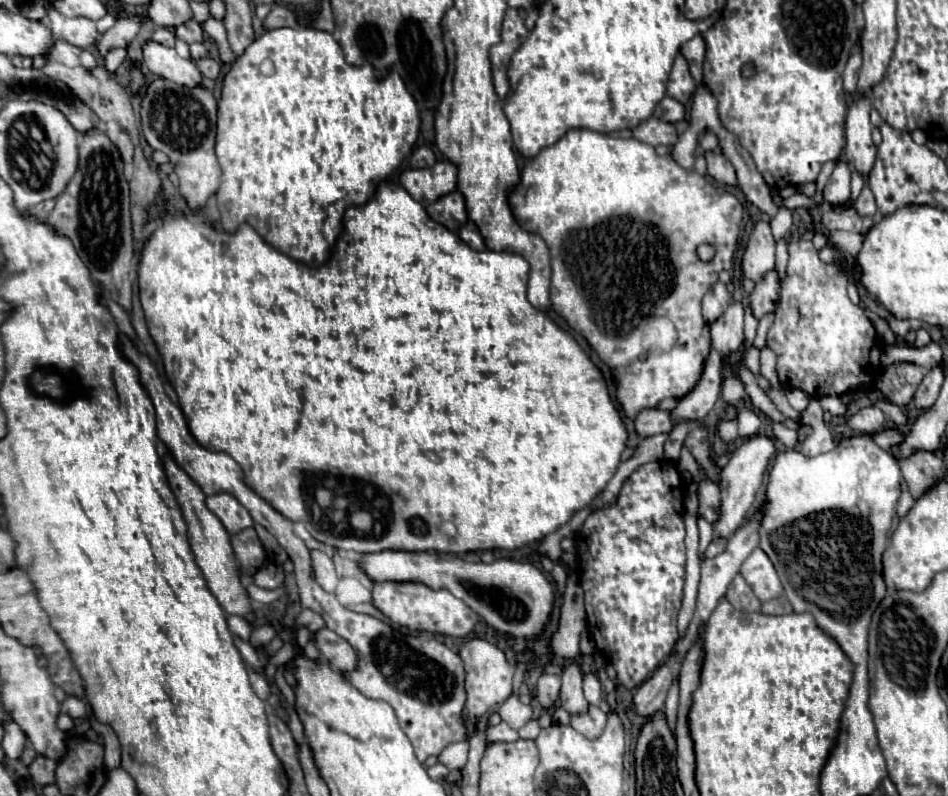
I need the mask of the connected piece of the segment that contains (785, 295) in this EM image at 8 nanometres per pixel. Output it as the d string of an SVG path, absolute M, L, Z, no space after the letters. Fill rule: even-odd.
M799 240L799 242L791 242L789 244L789 264L787 264L787 272L785 272L783 286L781 286L781 304L779 304L779 308L775 312L775 322L773 322L773 326L769 328L769 334L767 334L767 348L771 348L777 354L777 376L779 376L779 382L785 388L801 388L813 398L843 396L845 392L851 392L851 390L855 390L859 386L869 390L869 386L875 380L875 370L879 368L879 354L881 354L881 342L877 338L877 332L875 332L873 324L869 322L869 318L865 316L865 312L859 306L851 304L851 300L847 296L847 276L845 276L845 272L839 266L835 266L835 264L823 264L819 260L817 250L813 248L813 242L809 242L809 240Z

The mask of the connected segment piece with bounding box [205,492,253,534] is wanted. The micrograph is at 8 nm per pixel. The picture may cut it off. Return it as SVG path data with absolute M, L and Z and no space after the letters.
M219 492L219 494L207 496L205 502L207 502L207 508L223 522L223 526L227 528L229 534L237 534L243 528L253 526L249 512L237 502L235 496L231 496L227 492Z

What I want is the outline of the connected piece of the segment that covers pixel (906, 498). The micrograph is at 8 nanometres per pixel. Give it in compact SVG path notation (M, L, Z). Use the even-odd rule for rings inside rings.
M901 482L901 496L899 496L899 504L897 504L897 514L905 516L907 510L913 506L913 502L915 502L915 498L911 496L907 482Z

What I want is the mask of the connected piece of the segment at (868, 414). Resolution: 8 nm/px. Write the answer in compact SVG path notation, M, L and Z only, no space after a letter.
M869 406L869 408L861 408L859 412L851 414L845 422L851 430L857 430L857 432L863 432L863 434L875 434L883 428L885 424L885 414L875 408L875 406Z

